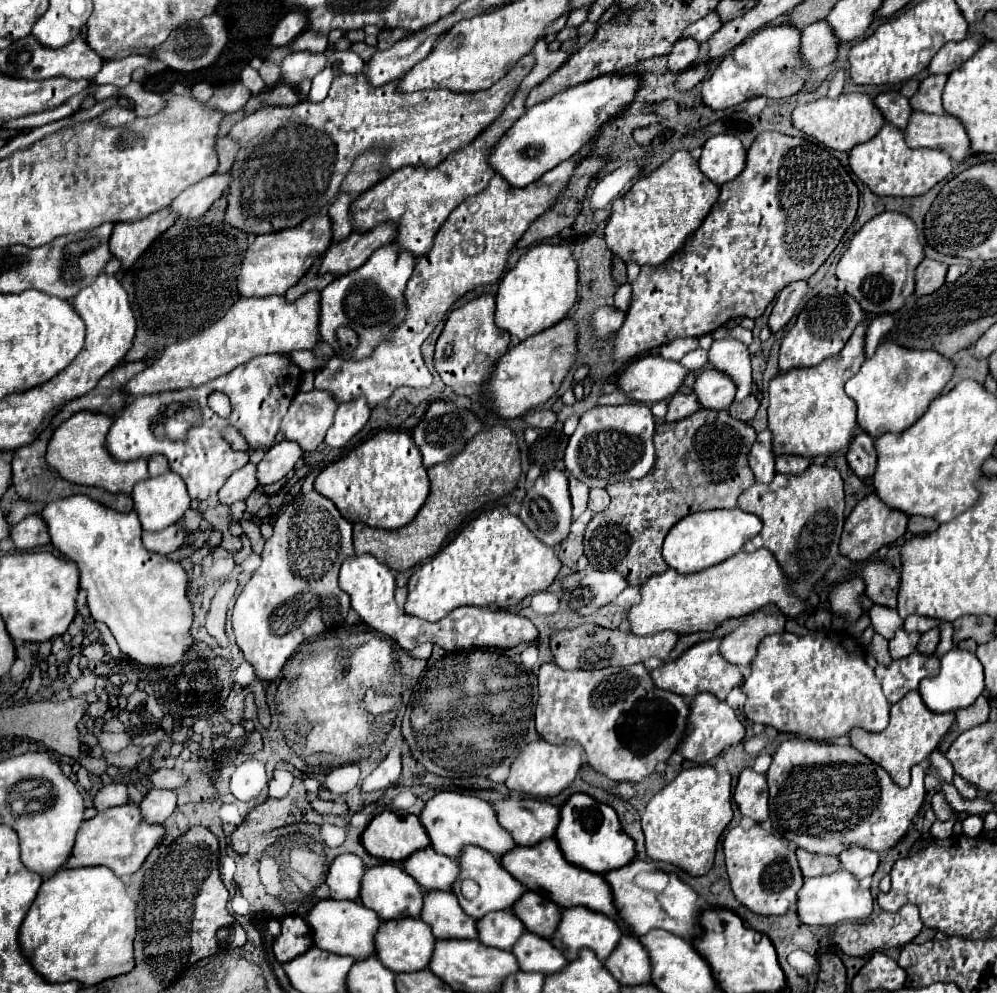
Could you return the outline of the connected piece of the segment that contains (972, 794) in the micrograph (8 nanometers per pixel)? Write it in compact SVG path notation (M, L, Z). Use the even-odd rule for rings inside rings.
M955 776L953 784L955 784L955 788L959 790L959 794L961 794L963 800L973 800L973 798L977 798L977 788L971 786L969 782L965 782L961 776Z

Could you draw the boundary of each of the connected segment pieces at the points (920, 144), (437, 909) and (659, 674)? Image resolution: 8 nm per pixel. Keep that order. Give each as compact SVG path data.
M913 112L905 128L905 142L909 148L943 150L955 162L963 162L971 154L969 136L963 124L949 114L935 116L927 112Z
M453 892L423 896L423 914L419 916L427 922L435 938L477 938L475 920L469 918L457 902Z
M719 638L699 642L699 644L691 646L689 650L685 650L677 660L667 662L667 664L651 670L651 678L653 678L655 686L669 690L669 692L675 692L687 700L701 694L701 692L709 692L709 694L715 694L719 700L725 700L727 694L743 682L743 676L741 676L737 666L729 664L719 654L719 642L721 642Z

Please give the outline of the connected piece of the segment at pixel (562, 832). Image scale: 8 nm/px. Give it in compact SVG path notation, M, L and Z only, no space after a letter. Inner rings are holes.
M573 794L565 800L559 810L559 830L555 830L555 840L559 842L559 848L563 850L567 862L595 874L623 868L635 858L635 842L623 832L615 810L587 794Z

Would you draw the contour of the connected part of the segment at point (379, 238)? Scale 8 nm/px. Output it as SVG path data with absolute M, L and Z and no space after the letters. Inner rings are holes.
M375 226L371 234L349 234L343 242L331 244L331 248L323 256L321 274L331 272L335 276L343 276L359 266L379 248L395 238L395 226Z

